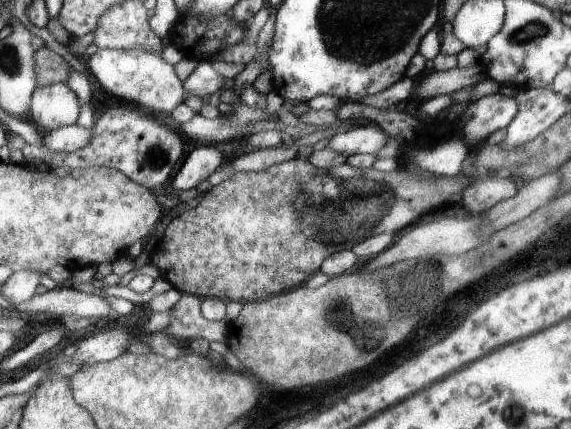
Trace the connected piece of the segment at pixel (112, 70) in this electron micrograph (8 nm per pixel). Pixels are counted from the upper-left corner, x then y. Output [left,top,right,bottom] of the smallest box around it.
[88,47,184,115]

